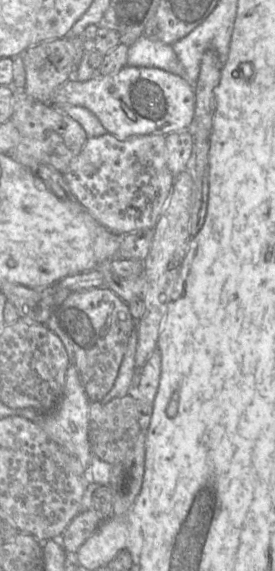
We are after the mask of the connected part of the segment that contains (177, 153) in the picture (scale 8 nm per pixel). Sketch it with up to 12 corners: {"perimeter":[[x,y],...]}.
{"perimeter":[[190,130],[165,136],[168,168],[176,177],[193,155]]}

